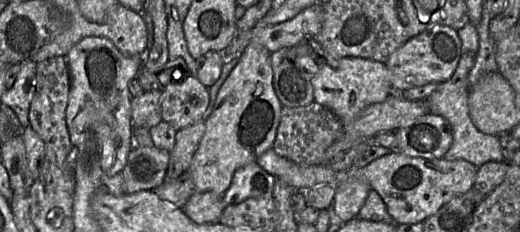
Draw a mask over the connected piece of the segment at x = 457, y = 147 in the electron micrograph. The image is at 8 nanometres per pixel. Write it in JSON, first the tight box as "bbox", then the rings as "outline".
{"bbox":[425,53,504,168],"outline":[[[463,53],[453,75],[447,82],[438,84],[437,89],[425,100],[431,114],[445,118],[451,125],[453,141],[449,151],[443,156],[446,160],[462,159],[477,168],[487,162],[504,162],[502,148],[497,136],[484,134],[473,124],[468,106],[469,73],[474,66],[474,54]]]}

